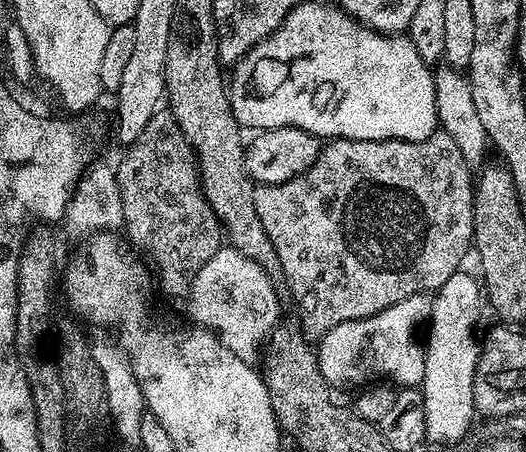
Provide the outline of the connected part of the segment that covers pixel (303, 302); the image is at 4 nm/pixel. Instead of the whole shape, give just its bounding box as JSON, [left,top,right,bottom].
[254,132,474,344]

